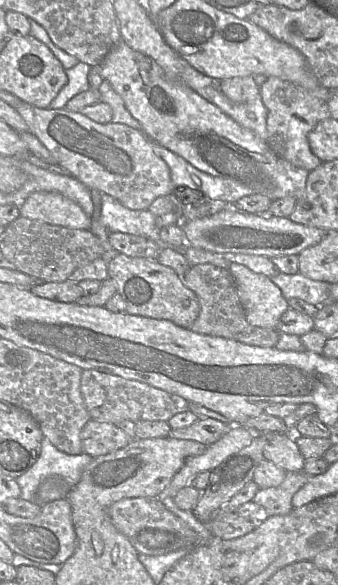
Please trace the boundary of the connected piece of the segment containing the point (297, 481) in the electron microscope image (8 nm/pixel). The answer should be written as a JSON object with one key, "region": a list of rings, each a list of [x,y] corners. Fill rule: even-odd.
{"region":[[[304,471],[286,472],[279,486],[260,488],[252,501],[264,507],[269,515],[288,515],[294,509],[293,496],[308,482],[309,478]]]}

